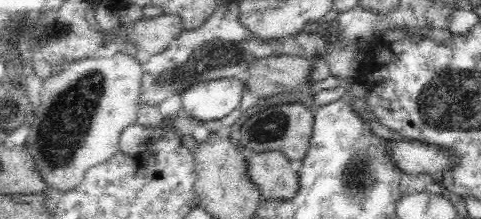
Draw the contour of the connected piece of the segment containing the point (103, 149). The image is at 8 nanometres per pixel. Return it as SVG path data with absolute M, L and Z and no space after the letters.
M118 51L112 57L91 57L74 61L67 70L55 70L46 80L38 83L39 104L35 107L35 116L28 122L29 134L25 146L37 170L37 175L46 188L57 191L59 195L75 189L83 181L87 169L101 164L120 150L121 130L137 122L139 96L141 96L142 65L129 54Z

